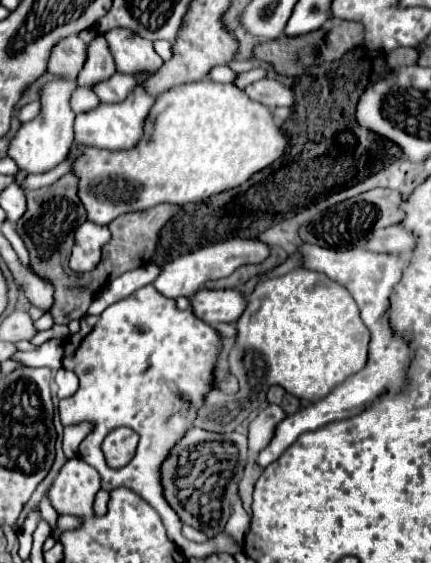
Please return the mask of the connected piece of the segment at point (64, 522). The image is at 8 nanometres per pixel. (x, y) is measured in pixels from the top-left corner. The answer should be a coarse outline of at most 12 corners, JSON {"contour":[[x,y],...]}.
{"contour":[[71,515],[59,517],[55,539],[67,529],[79,527],[81,519]]}

